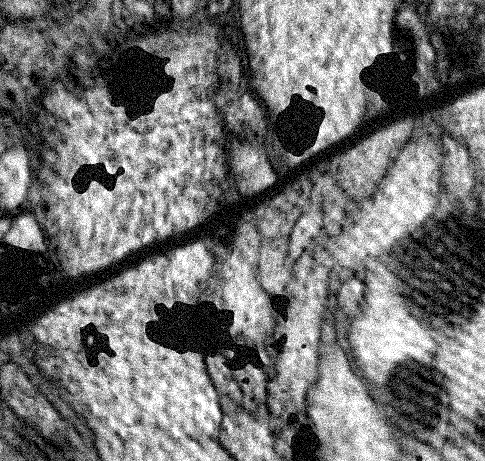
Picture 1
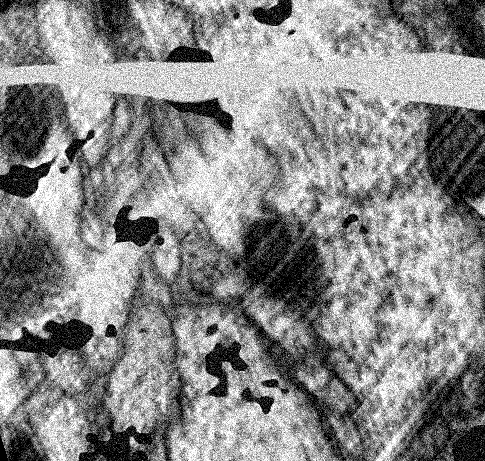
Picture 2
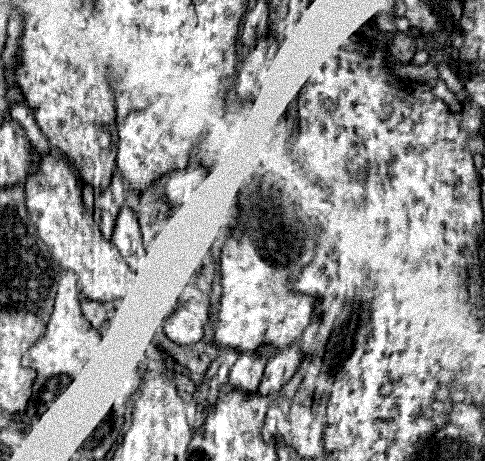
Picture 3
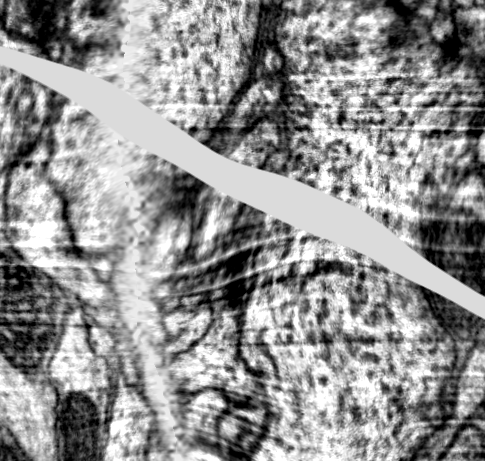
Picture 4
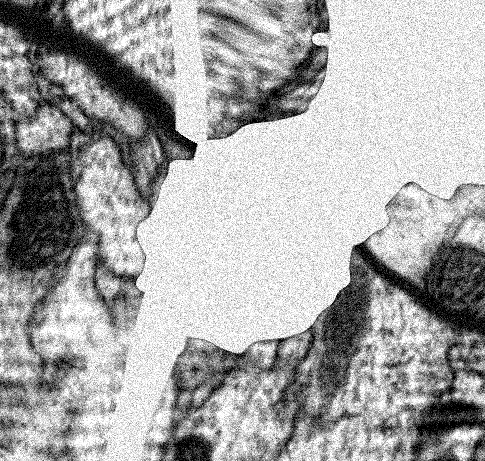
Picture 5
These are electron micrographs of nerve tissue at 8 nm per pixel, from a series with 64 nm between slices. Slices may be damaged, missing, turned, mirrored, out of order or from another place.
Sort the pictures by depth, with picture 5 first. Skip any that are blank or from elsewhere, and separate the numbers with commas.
5, 3, 2, 1, 4

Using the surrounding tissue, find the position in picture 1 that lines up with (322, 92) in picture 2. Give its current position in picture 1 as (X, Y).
(127, 332)

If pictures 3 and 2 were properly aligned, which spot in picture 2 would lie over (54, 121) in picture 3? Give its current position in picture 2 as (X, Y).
(122, 380)

